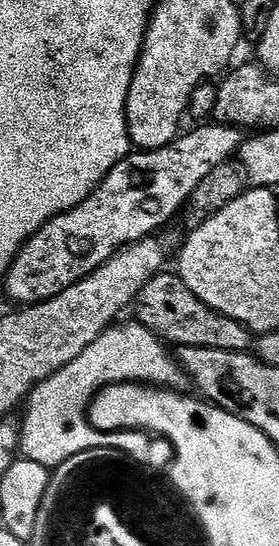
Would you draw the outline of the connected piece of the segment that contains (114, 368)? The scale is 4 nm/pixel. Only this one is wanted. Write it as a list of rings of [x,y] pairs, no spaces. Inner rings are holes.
[[[115,323],[79,354],[68,366],[40,382],[25,401],[26,417],[20,420],[20,452],[32,462],[51,470],[68,458],[84,454],[84,450],[113,448],[116,441],[110,432],[101,432],[90,425],[86,411],[95,403],[102,389],[113,384],[149,384],[155,388],[178,390],[187,383],[186,374],[178,364],[175,353],[152,330],[143,324]],[[170,351],[170,352],[169,352]]]

